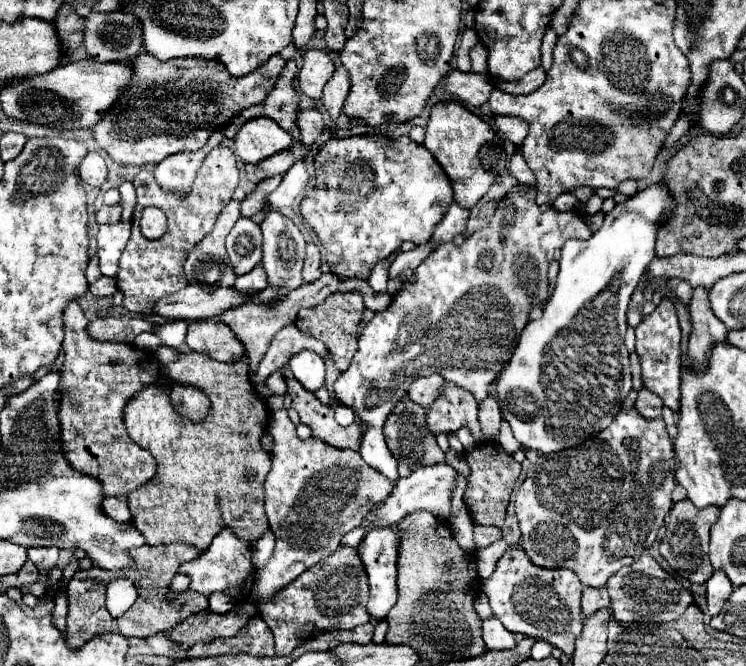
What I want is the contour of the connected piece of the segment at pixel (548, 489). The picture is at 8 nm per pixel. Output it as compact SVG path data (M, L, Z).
M620 409L608 429L576 447L550 455L532 449L524 449L524 453L530 469L516 493L514 505L522 533L520 547L534 565L570 569L582 585L604 587L616 571L632 565L632 561L652 547L658 529L664 525L664 517L672 509L672 491L676 487L676 457L664 419L644 419L636 409Z

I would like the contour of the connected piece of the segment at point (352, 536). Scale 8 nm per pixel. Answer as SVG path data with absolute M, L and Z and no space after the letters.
M356 527L354 531L350 531L350 533L346 533L344 537L342 537L342 545L346 545L346 547L358 547L360 545L360 541L364 539L364 527Z

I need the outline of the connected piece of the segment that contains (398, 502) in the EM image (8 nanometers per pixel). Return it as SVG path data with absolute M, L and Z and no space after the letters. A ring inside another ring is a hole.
M446 463L420 467L410 477L398 479L394 491L382 503L372 507L372 513L368 513L368 517L364 521L372 527L378 527L378 529L380 527L394 527L402 517L406 517L414 511L422 511L422 509L430 511L436 517L440 517L442 521L446 521L450 517L450 493L454 489L454 479L456 479L456 469Z

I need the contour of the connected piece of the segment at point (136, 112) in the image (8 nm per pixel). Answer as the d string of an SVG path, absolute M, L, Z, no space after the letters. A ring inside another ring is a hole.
M142 53L142 55L134 57L128 65L132 67L132 81L130 81L130 87L124 89L124 93L116 99L116 105L112 105L112 109L108 109L108 113L104 113L102 121L100 121L98 125L94 125L92 133L94 133L96 143L98 143L98 145L100 145L116 163L120 163L120 165L134 165L134 167L138 165L138 167L142 167L142 165L148 165L148 163L160 163L162 159L166 159L166 157L172 155L172 153L196 151L196 149L204 147L206 141L208 141L208 137L210 137L210 133L214 133L216 129L224 129L226 123L230 123L230 119L236 117L242 109L246 109L246 107L250 107L250 105L258 105L260 101L264 101L264 97L274 89L274 83L276 83L276 79L278 79L282 67L286 65L286 61L284 61L280 55L272 55L264 65L260 65L258 69L254 69L252 73L248 73L248 75L244 75L244 77L232 77L232 75L226 75L226 73L224 73L220 83L218 83L218 77L216 77L216 83L214 83L214 65L220 65L220 63L218 63L218 61L210 61L210 59L204 59L204 57L178 57L178 59L160 61L160 59L156 59L156 57L148 55L148 53Z

